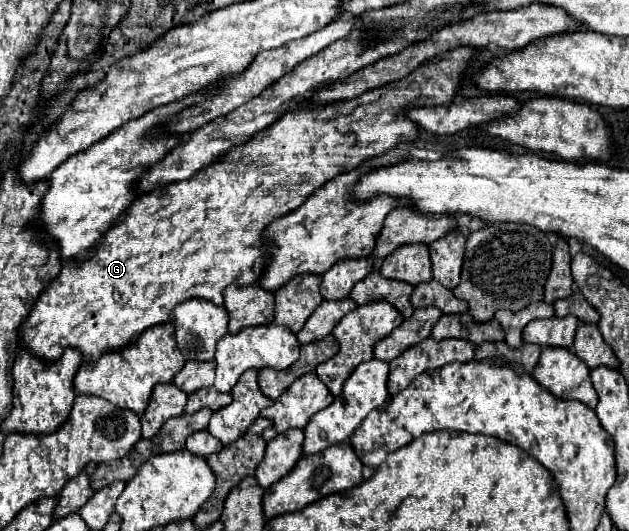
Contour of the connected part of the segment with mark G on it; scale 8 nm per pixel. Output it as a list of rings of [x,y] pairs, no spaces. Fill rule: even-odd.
[[[454,48],[454,50],[448,50],[444,52],[444,58],[442,56],[436,56],[424,64],[418,66],[418,70],[412,70],[408,78],[402,78],[400,82],[392,82],[392,84],[386,84],[382,88],[374,88],[370,92],[364,92],[352,100],[342,100],[342,102],[332,102],[332,104],[326,104],[326,106],[314,106],[314,108],[296,108],[296,110],[290,110],[286,112],[280,120],[276,120],[272,126],[260,130],[258,134],[254,134],[250,140],[246,140],[244,144],[238,144],[238,146],[232,146],[220,160],[204,166],[202,170],[198,170],[192,178],[188,180],[182,180],[182,182],[172,182],[168,186],[162,186],[158,190],[152,190],[152,192],[146,192],[146,194],[140,194],[124,214],[120,214],[120,218],[116,218],[116,224],[112,224],[104,234],[102,238],[90,248],[90,254],[82,260],[66,260],[62,264],[62,270],[60,274],[50,282],[50,286],[46,290],[42,290],[38,302],[34,304],[30,316],[22,322],[18,334],[22,338],[22,344],[26,346],[26,350],[30,350],[32,356],[40,358],[40,360],[46,360],[46,362],[56,362],[60,360],[60,356],[64,354],[66,348],[74,348],[82,354],[82,358],[86,362],[94,362],[98,358],[102,358],[102,354],[106,352],[114,352],[114,350],[122,350],[126,348],[128,344],[132,344],[146,328],[154,326],[154,324],[164,324],[164,322],[172,322],[172,312],[178,304],[182,302],[188,302],[192,298],[202,298],[202,300],[208,300],[208,302],[214,302],[216,306],[222,306],[224,302],[224,290],[226,286],[230,284],[254,284],[262,270],[264,270],[264,250],[262,250],[262,230],[270,224],[270,220],[276,220],[292,210],[296,210],[298,206],[302,206],[302,202],[306,202],[306,198],[318,190],[324,182],[328,182],[330,178],[338,176],[338,174],[346,174],[354,168],[358,168],[366,158],[370,156],[382,156],[384,152],[388,152],[392,146],[396,144],[402,144],[402,142],[412,142],[418,134],[418,126],[414,122],[410,122],[406,118],[406,110],[414,108],[414,106],[438,106],[438,104],[450,104],[452,102],[452,96],[454,92],[458,90],[458,82],[460,82],[460,76],[464,72],[464,68],[468,66],[470,58],[476,54],[474,48]]]

